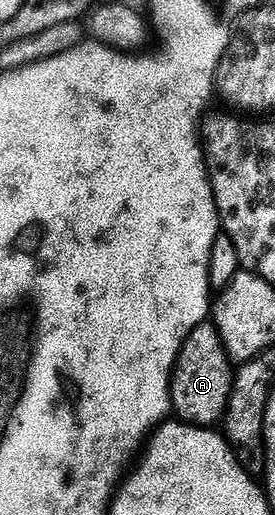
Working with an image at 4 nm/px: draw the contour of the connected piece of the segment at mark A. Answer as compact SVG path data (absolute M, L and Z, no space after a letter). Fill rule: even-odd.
M215 322L199 323L190 337L184 339L172 370L172 411L175 418L193 427L215 428L228 408L233 378L234 364L226 353L226 345Z

